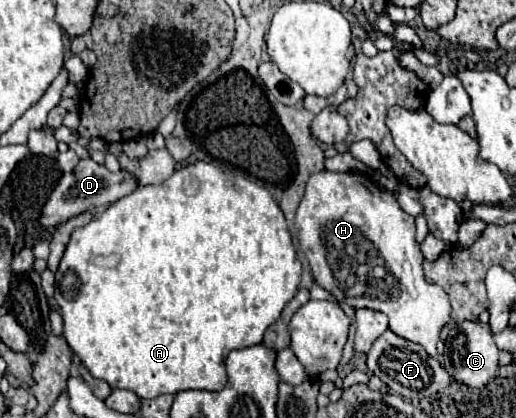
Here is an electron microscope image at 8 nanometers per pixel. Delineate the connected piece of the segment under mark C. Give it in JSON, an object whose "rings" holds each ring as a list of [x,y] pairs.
{"rings":[[[462,321],[448,331],[444,341],[444,361],[442,367],[450,373],[452,379],[470,387],[470,389],[484,389],[498,371],[498,347],[492,339],[492,331],[486,325],[476,321]]]}

